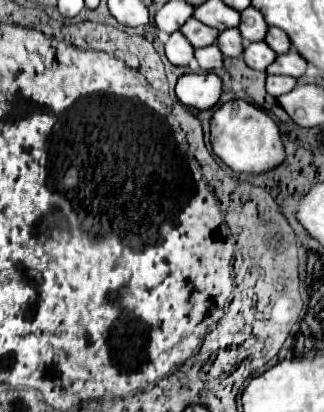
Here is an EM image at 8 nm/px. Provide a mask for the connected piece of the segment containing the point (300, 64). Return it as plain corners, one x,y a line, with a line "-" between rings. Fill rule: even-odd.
290,50
290,52
278,56
274,60
274,64
268,66
266,72
268,74
286,74
286,76
292,76
292,78
300,78
300,76
304,76
306,68
308,68
308,62
300,56
300,52

